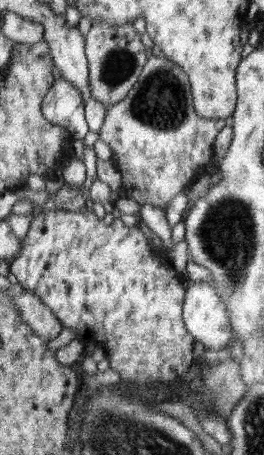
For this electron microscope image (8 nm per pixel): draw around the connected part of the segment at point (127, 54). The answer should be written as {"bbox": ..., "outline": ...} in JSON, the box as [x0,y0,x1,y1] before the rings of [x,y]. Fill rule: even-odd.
{"bbox":[85,23,147,107],"outline":[[[107,23],[91,25],[89,33],[85,35],[85,55],[89,67],[91,97],[103,107],[113,107],[115,103],[125,99],[131,87],[137,83],[143,65],[147,63],[139,35],[131,25],[121,25],[121,27]]]}

